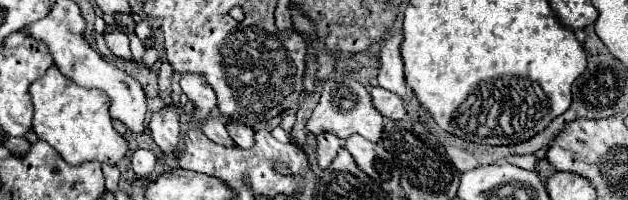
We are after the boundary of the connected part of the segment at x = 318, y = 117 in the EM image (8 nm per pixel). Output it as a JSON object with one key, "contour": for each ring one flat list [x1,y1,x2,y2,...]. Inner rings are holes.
{"contour":[[345,75,341,81,337,81,337,79,323,81,321,99,313,111,313,117,307,121,307,129,313,135,315,133,333,133,341,139,347,139,349,135,357,133,375,143,381,137,383,115,379,111,375,111,375,107,371,103,371,95,367,93,365,85,359,83,357,79,353,79,351,75]]}

